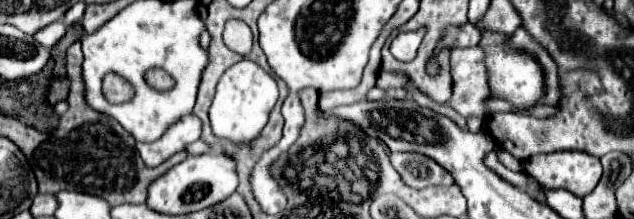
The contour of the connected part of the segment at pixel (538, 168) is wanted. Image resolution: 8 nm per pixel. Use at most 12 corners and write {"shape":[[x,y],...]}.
{"shape":[[581,151],[541,153],[525,171],[579,197],[601,181],[601,161]]}

